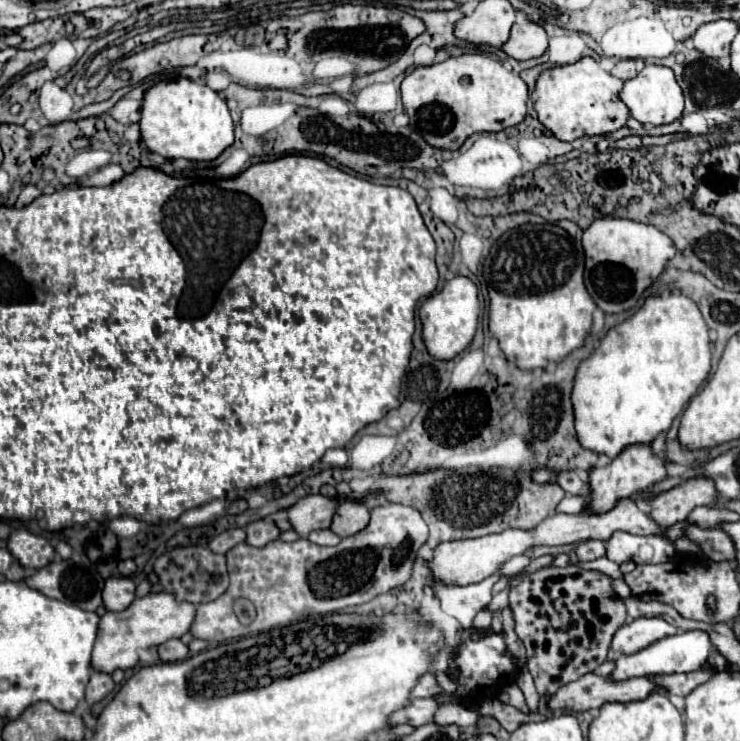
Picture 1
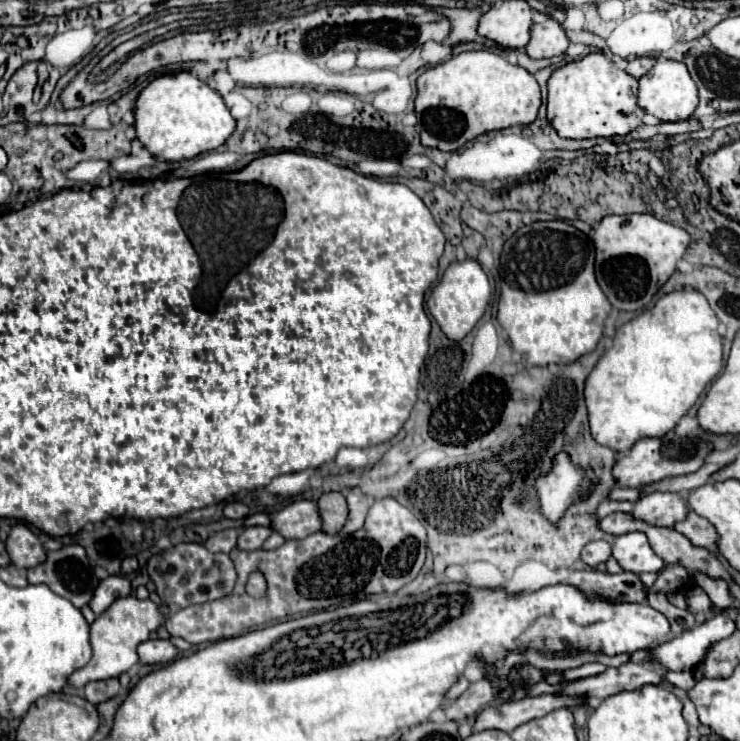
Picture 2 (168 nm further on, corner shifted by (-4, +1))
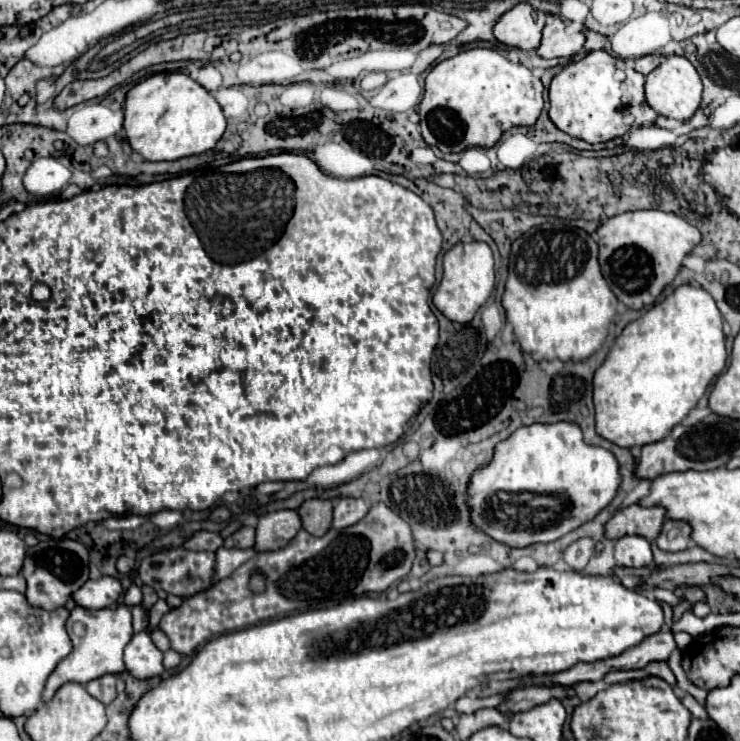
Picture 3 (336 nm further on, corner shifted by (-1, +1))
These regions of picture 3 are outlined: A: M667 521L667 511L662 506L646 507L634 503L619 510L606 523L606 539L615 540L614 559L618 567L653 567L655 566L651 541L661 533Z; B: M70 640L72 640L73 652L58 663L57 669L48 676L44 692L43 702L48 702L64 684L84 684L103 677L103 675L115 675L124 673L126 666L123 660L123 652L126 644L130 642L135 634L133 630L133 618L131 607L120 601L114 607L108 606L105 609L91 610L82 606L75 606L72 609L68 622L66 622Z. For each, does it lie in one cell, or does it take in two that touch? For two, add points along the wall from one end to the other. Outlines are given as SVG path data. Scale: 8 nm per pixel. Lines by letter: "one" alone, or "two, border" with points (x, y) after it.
A: two, border (615, 540), (619, 536), (626, 534), (639, 534), (645, 536), (650, 541)
B: one

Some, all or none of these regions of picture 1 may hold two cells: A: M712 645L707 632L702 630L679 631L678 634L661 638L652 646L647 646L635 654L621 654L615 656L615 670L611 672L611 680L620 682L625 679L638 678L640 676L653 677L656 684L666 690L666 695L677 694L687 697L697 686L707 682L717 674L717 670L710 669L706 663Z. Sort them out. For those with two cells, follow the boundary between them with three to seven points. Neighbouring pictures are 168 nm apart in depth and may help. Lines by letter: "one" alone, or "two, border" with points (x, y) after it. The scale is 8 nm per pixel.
A: two, border (705, 663), (691, 671), (666, 673), (653, 677)

